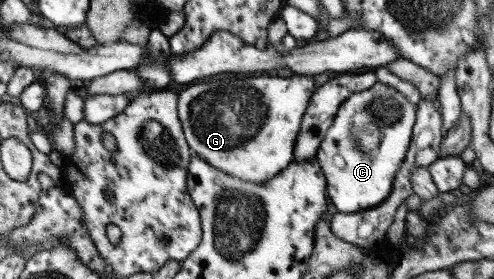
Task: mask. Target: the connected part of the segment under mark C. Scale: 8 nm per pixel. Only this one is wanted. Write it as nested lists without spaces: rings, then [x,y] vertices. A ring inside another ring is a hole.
[[[376,81],[370,88],[351,94],[338,109],[332,125],[323,136],[322,143],[317,152],[317,160],[326,176],[326,192],[328,201],[338,213],[361,213],[363,210],[373,209],[375,206],[386,202],[394,188],[396,173],[404,164],[408,148],[411,144],[411,130],[416,120],[417,108],[399,93],[394,87]],[[378,127],[380,127],[380,142],[370,152],[362,150],[360,136],[356,130],[366,130],[376,136],[378,140]]]

